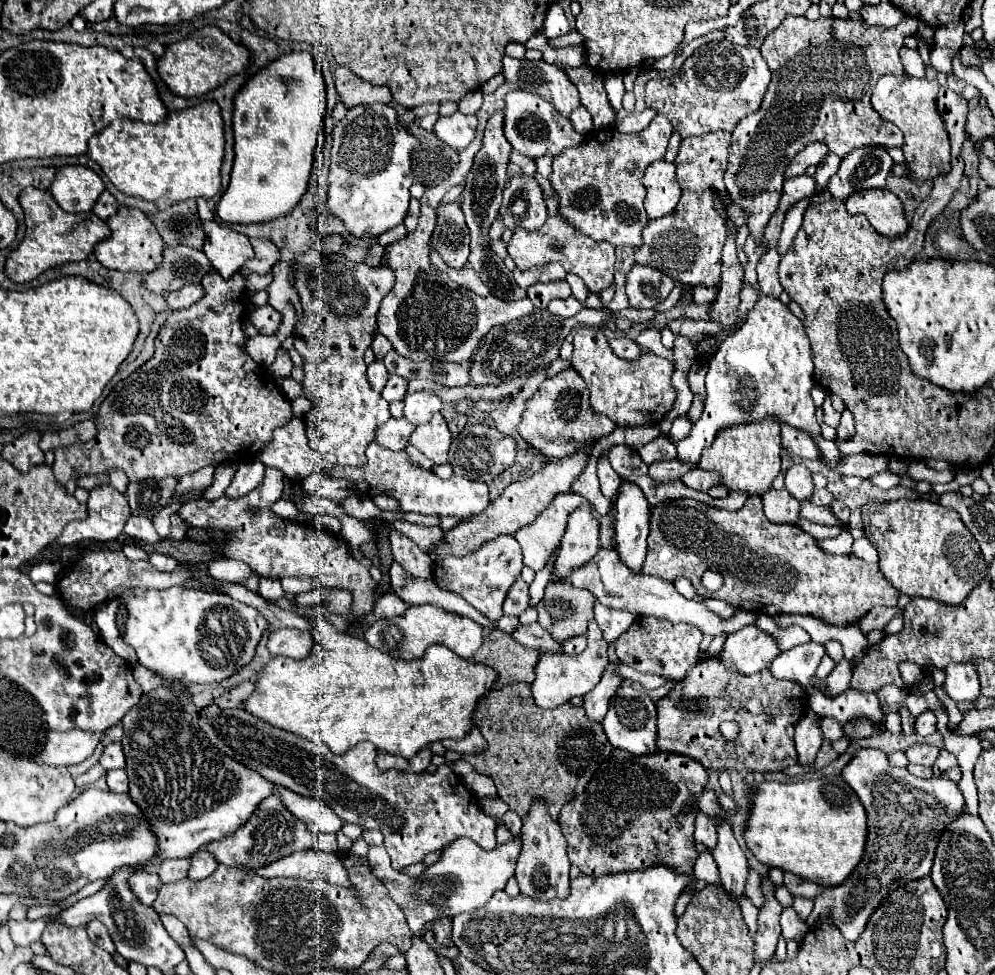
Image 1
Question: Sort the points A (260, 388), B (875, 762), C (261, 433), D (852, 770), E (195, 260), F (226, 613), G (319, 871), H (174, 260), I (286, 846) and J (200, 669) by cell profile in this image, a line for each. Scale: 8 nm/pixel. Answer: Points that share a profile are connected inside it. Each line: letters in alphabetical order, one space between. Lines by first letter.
A C
B D
E H
F J
G
I

